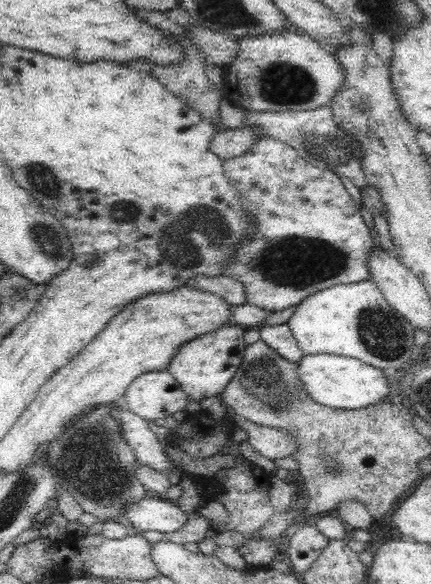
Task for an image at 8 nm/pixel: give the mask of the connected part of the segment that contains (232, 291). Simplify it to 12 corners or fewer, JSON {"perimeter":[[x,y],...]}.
{"perimeter":[[194,275],[185,286],[211,292],[233,306],[247,304],[234,277]]}

